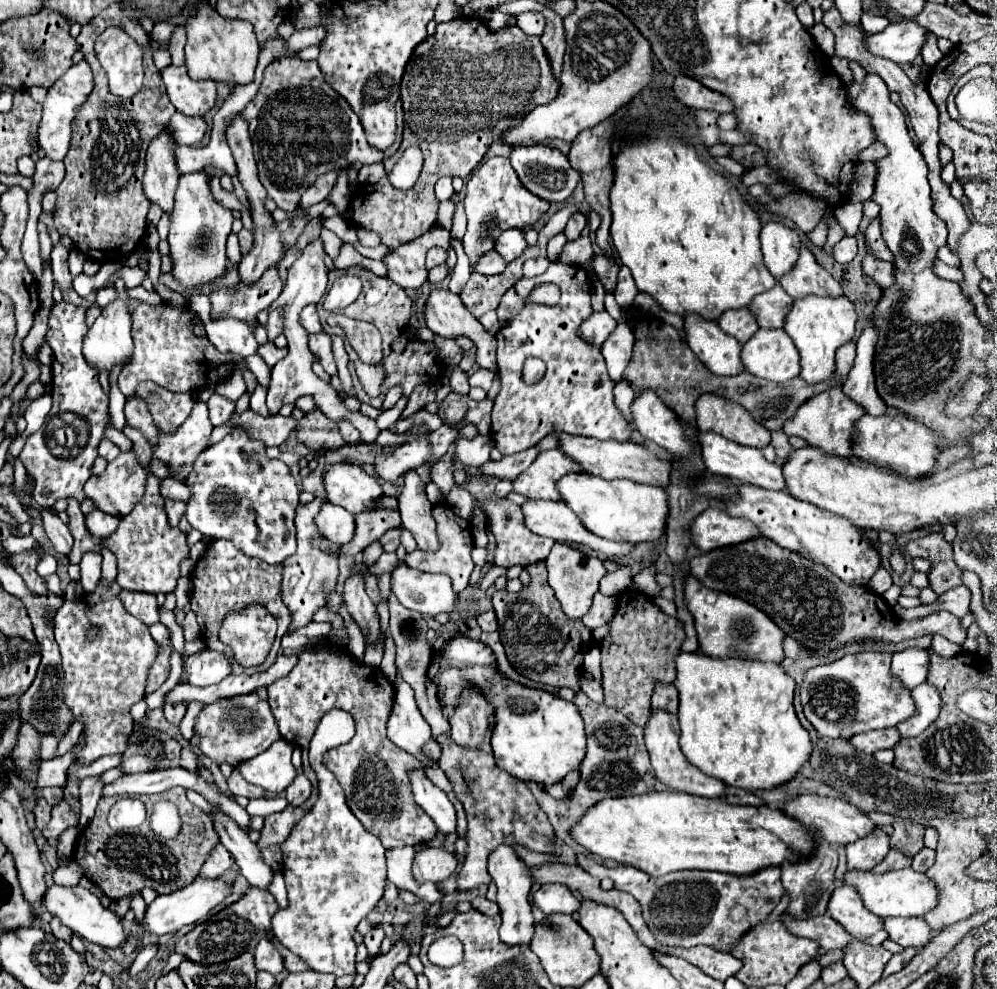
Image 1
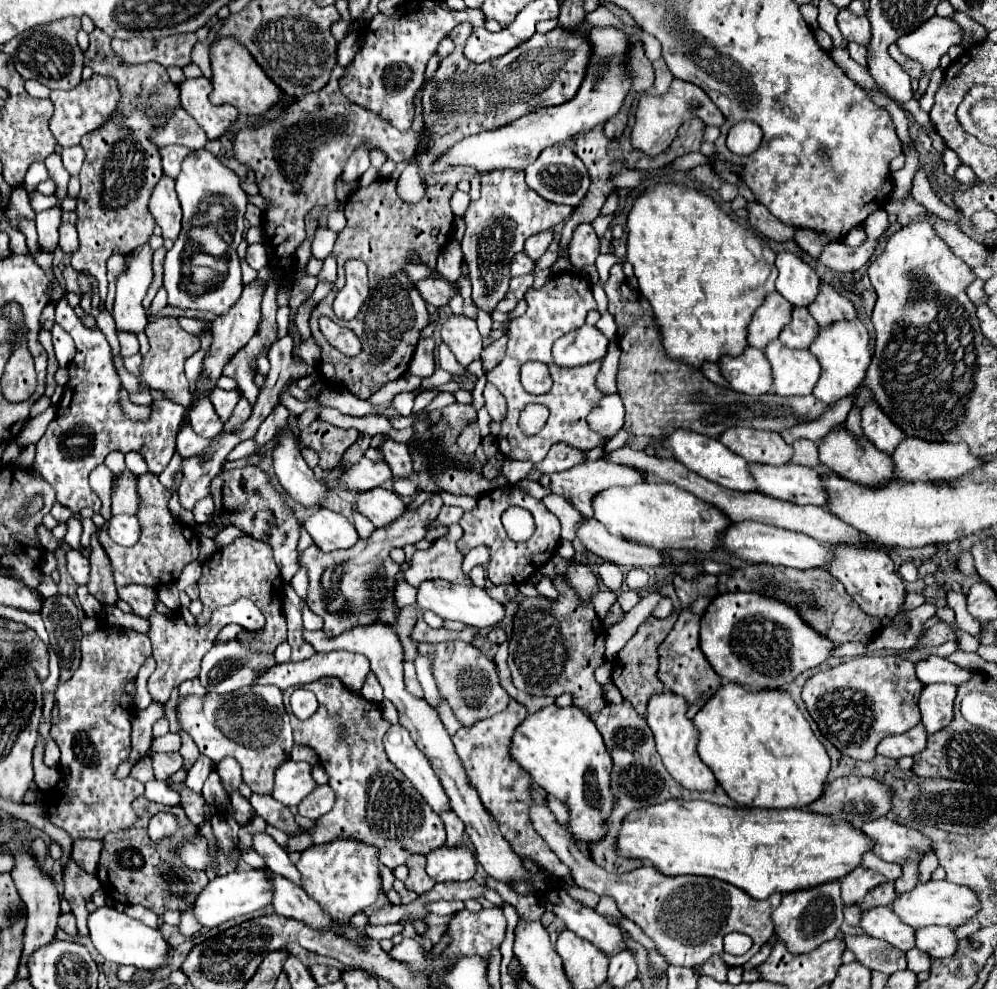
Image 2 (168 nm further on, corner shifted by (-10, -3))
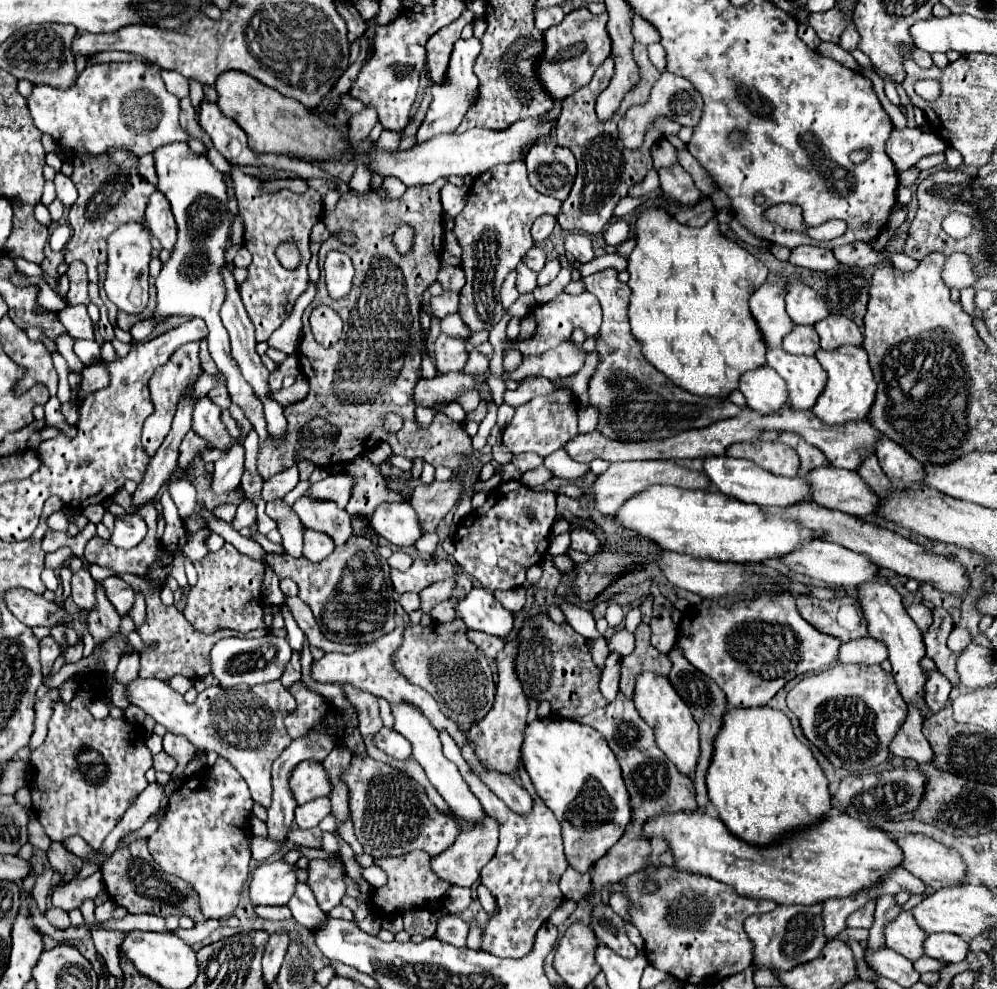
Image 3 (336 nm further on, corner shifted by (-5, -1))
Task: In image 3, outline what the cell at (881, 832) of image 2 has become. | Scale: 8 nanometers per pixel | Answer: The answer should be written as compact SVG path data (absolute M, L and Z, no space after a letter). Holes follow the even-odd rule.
M908 833L894 839L904 855L902 867L918 875L928 887L938 889L950 883L962 883L964 867L954 849L920 833Z

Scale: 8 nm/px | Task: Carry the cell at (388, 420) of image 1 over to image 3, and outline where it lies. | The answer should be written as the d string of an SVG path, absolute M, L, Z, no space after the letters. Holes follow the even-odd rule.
M478 351L470 353L470 359L468 359L466 367L462 369L462 373L466 373L466 375L484 375L486 371L488 371L488 359Z

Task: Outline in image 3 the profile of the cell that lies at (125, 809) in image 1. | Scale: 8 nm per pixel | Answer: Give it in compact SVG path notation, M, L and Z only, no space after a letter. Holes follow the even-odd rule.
M96 675L80 683L70 703L54 701L46 741L32 751L32 809L52 841L80 835L94 851L118 825L130 799L140 795L148 781L144 773L152 767L152 755L144 745L144 729L128 719L94 719L88 703L94 699Z

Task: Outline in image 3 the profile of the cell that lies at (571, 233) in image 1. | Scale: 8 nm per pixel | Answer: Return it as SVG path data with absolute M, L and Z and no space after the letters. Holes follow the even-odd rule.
M570 233L566 237L566 253L570 253L576 261L586 263L594 259L594 247L588 235L584 233Z

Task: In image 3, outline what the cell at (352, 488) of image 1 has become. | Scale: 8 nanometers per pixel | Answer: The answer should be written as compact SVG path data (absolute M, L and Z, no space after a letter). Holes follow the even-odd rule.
M406 501L380 503L374 515L370 517L370 525L376 533L380 533L384 539L398 547L414 545L414 541L422 537L416 513Z

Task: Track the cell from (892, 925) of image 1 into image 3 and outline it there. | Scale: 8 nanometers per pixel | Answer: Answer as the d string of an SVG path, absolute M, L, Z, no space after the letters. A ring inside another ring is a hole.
M928 933L924 941L924 953L942 963L958 963L966 957L966 951L968 941L950 933Z

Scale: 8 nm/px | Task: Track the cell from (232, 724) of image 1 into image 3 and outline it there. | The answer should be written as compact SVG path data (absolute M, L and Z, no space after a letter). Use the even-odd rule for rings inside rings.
M136 679L126 685L126 689L128 701L142 707L160 725L164 725L166 731L186 737L198 751L214 751L228 759L248 783L252 799L262 807L270 807L272 763L292 743L284 727L284 717L296 707L296 701L280 681L232 689L214 685L198 693L194 703L186 703L180 693L160 679Z

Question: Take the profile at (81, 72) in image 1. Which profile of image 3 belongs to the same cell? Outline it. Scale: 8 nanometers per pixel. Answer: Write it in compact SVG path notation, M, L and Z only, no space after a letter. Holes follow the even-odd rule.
M140 61L88 65L70 89L36 85L28 97L28 109L36 127L58 145L70 147L74 155L84 151L100 155L112 149L130 149L142 157L168 143L190 141L188 131L178 121L180 101L166 91L160 79L160 67L146 67Z

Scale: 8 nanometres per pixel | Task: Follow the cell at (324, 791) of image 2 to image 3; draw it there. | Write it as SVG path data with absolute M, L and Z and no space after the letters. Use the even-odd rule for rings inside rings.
M328 797L312 799L312 803L296 807L296 825L302 829L316 827L328 813L330 813L330 799Z

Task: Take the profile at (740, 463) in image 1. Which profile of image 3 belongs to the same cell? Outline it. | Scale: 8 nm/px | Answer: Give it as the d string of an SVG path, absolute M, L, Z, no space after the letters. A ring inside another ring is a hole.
M834 465L816 467L798 475L810 487L810 499L826 509L838 509L854 517L866 517L874 511L878 499L856 471Z

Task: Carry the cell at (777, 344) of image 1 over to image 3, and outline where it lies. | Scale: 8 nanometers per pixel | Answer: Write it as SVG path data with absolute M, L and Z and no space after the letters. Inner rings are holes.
M768 349L766 363L786 381L788 403L794 409L812 409L824 383L826 371L816 357L790 355L784 349Z

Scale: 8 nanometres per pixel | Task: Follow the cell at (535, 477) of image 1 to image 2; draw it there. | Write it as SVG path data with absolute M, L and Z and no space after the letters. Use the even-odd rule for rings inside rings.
M587 461L583 465L577 465L573 469L561 471L561 473L553 473L553 475L543 475L539 481L543 487L553 489L553 493L569 499L573 503L573 507L583 515L583 517L593 517L593 509L591 509L591 501L595 495L599 495L603 489L621 485L621 487L631 487L637 483L645 483L645 477L637 471L637 469L629 469L627 465L615 465L609 461Z

